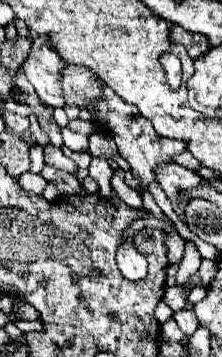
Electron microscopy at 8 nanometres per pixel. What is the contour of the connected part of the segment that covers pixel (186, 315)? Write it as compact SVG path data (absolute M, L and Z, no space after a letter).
M181 309L181 311L177 311L173 317L175 317L177 325L181 327L181 331L183 331L187 337L191 337L191 335L195 333L195 329L199 327L199 321L195 319L193 309Z

